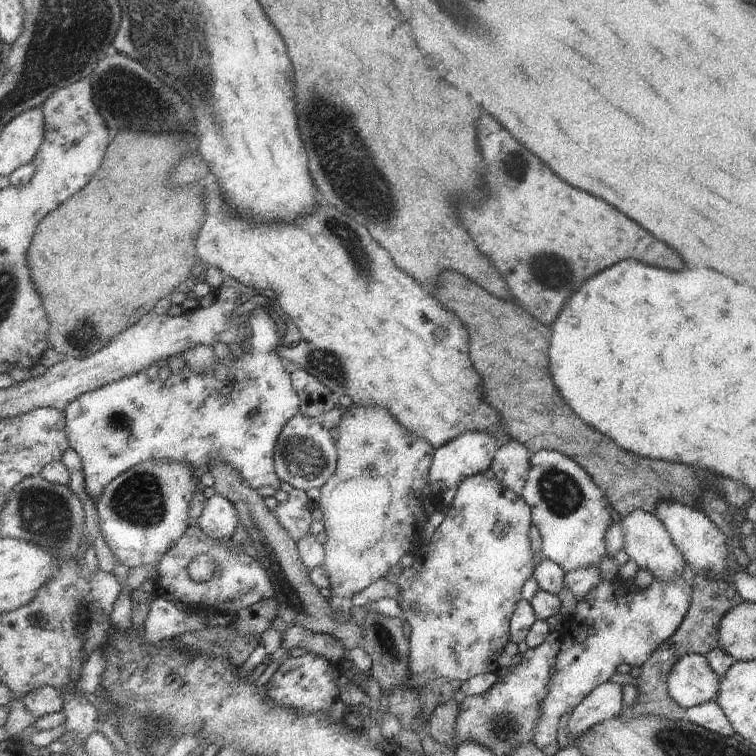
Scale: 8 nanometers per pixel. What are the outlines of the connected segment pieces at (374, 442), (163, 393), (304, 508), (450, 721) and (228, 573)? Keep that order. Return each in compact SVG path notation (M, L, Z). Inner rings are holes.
M353 404L347 408L343 420L341 420L338 426L338 440L336 441L338 446L338 465L335 469L335 474L331 475L329 482L324 484L319 490L321 491L320 502L318 504L319 509L322 511L325 526L327 542L324 544L326 548L326 561L324 569L326 574L330 578L330 592L331 602L333 602L332 612L334 611L338 615L338 620L341 622L349 621L351 618L351 598L357 594L357 592L363 592L367 586L371 586L373 582L377 582L379 578L385 578L389 574L389 570L400 564L401 558L405 554L410 553L413 546L423 538L425 527L428 524L427 516L425 516L425 508L423 507L423 499L421 498L421 492L425 490L425 486L429 483L430 471L432 470L432 460L436 453L436 448L429 444L429 441L422 439L419 435L412 433L405 425L402 425L385 407L362 407L361 405Z
M267 326L255 334L253 350L244 350L241 358L233 357L232 369L225 368L218 360L213 373L195 374L184 366L164 382L158 378L149 381L149 376L141 371L74 400L65 410L67 432L71 446L82 458L89 500L99 506L106 488L118 476L139 463L159 459L189 463L197 478L209 471L213 462L228 462L241 471L264 499L273 498L283 484L275 472L275 445L287 422L301 414L300 396L292 383L292 373L285 368L282 348L278 332Z
M293 489L289 492L289 499L280 504L275 515L298 542L311 530L311 524L314 522L311 516L312 509L313 504L306 492Z
M451 699L438 704L429 718L429 732L445 746L454 748L452 730L454 729L460 703Z
M189 527L172 550L157 564L155 595L170 600L186 612L224 614L234 616L241 609L273 599L276 589L261 560L253 560L246 553L235 552L230 540L217 540L201 527ZM208 554L216 564L214 576L204 583L194 581L188 566L197 555Z

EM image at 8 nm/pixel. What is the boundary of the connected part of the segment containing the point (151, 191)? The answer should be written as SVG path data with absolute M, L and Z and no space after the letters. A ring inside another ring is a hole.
M123 130L115 134L105 154L105 164L101 166L101 172L91 180L91 184L78 192L71 200L64 202L59 208L51 211L42 221L34 236L32 245L28 250L28 265L33 272L33 282L37 290L41 292L41 298L45 300L45 310L49 312L53 330L49 333L49 340L53 343L54 349L66 358L75 357L78 359L87 358L112 343L112 340L123 331L135 326L145 315L153 310L153 306L161 298L169 298L177 286L183 285L187 278L191 278L191 270L199 262L197 242L199 232L205 224L205 198L201 196L201 186L195 184L193 188L173 188L171 176L175 168L181 164L181 160L191 152L191 144L187 136L181 134L153 134L153 132L133 132Z

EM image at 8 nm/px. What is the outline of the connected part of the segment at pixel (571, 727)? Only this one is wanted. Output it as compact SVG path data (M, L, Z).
M607 681L593 688L578 705L572 708L572 713L563 726L568 742L593 725L611 719L623 711L621 697L621 686L617 683Z

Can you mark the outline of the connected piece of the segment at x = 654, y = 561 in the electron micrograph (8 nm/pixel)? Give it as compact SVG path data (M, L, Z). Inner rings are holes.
M643 510L633 511L618 521L622 524L625 533L623 550L639 569L649 570L654 578L660 581L672 581L674 577L681 576L684 566L682 554L675 548L669 533L655 514Z

